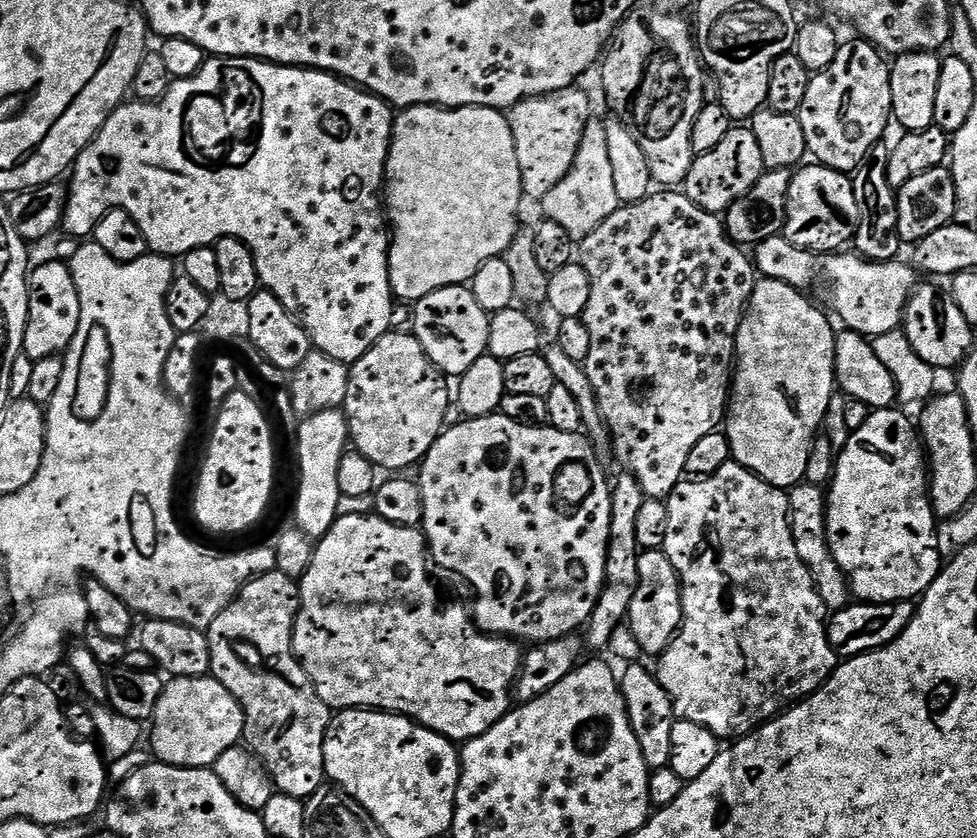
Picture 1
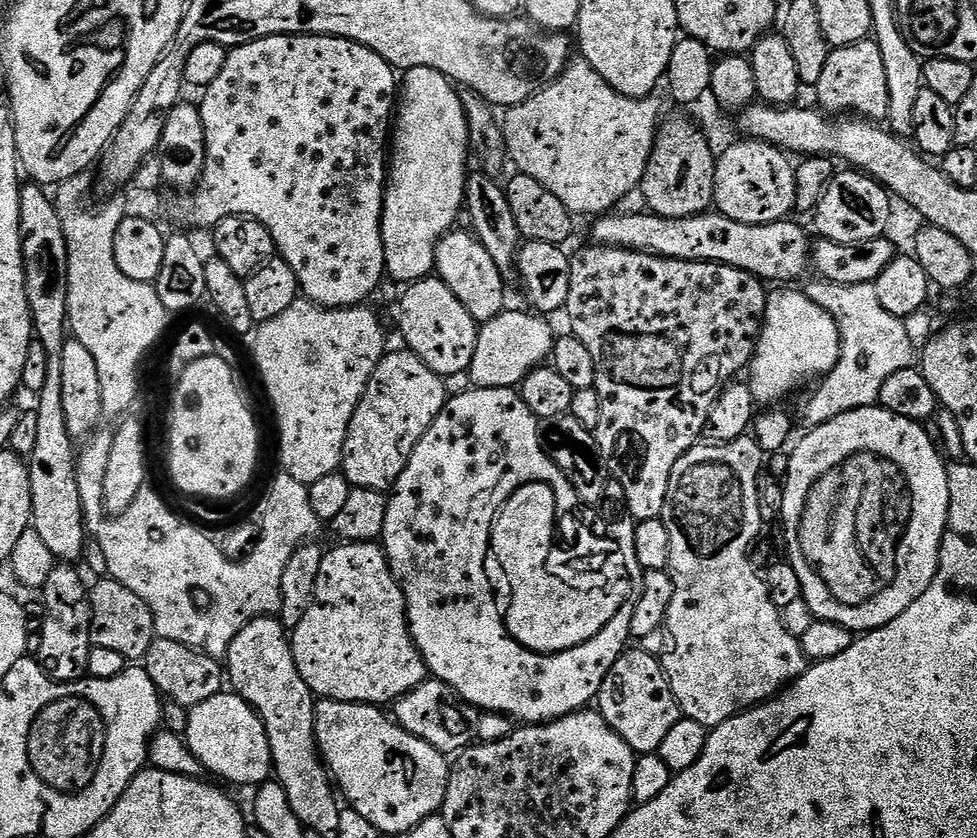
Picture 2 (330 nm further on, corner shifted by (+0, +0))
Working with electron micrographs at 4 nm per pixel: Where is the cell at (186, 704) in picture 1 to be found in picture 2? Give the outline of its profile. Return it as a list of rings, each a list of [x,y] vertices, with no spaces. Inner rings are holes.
[[[235,691],[219,692],[214,698],[206,698],[206,702],[191,708],[188,713],[186,743],[194,755],[202,761],[209,773],[213,772],[214,775],[221,776],[222,779],[229,780],[232,784],[259,786],[269,783],[270,777],[273,775],[272,751],[264,723],[260,721],[260,715],[256,709],[251,708],[242,697],[236,695]]]

